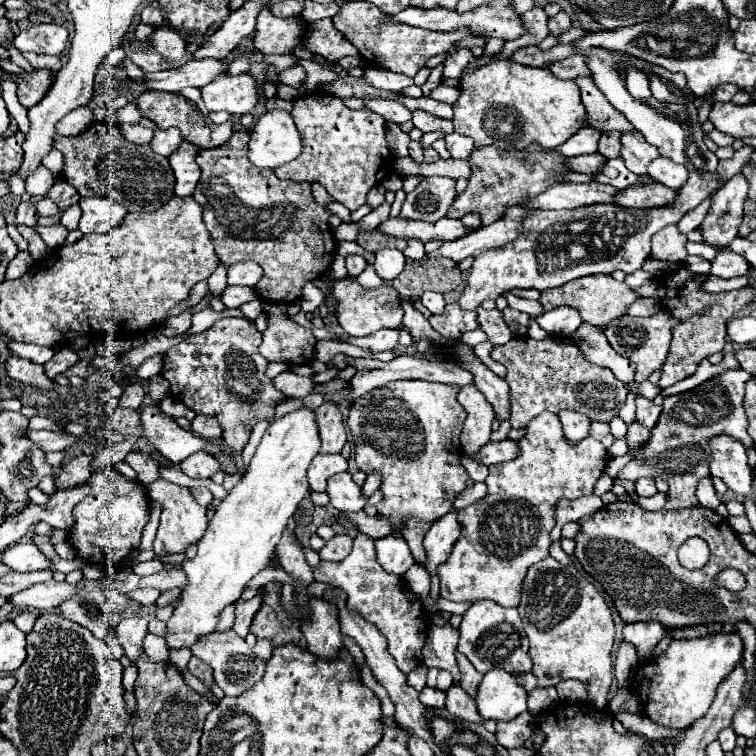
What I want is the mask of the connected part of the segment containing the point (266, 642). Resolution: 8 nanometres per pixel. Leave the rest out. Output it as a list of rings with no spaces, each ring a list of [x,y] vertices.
[[[258,639],[253,648],[254,654],[261,660],[267,662],[272,656],[272,643],[269,639]]]

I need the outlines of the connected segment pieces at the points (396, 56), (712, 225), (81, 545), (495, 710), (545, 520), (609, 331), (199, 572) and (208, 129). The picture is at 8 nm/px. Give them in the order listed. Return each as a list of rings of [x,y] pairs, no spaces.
[[[344,1],[340,5],[340,11],[332,17],[334,27],[360,51],[360,57],[364,59],[366,65],[372,67],[382,67],[394,73],[404,73],[408,77],[414,77],[424,63],[428,61],[428,57],[434,55],[444,55],[450,53],[452,47],[456,47],[456,43],[460,39],[466,37],[476,37],[470,29],[454,29],[448,33],[442,31],[426,31],[426,29],[418,29],[418,27],[404,27],[404,25],[386,25],[386,29],[376,31],[376,17],[386,17],[376,5],[370,5],[368,1]]]
[[[738,173],[730,179],[712,199],[710,211],[702,221],[702,237],[712,247],[728,245],[736,235],[742,223],[742,207],[748,199],[750,183],[748,179]]]
[[[76,455],[68,463],[64,463],[60,475],[56,477],[56,489],[76,487],[80,483],[90,483],[90,495],[78,503],[74,509],[74,529],[70,529],[70,541],[78,555],[82,555],[88,563],[102,565],[104,573],[114,573],[122,569],[124,561],[138,547],[144,525],[148,523],[148,497],[146,489],[134,481],[122,477],[114,467],[92,471],[90,455]]]
[[[492,669],[486,673],[476,695],[482,717],[494,721],[510,721],[524,713],[528,709],[526,699],[528,693],[524,685],[518,683],[516,675],[510,675],[504,669]]]
[[[542,413],[534,417],[526,427],[526,437],[520,439],[520,457],[500,465],[490,465],[490,473],[484,481],[488,485],[486,497],[460,511],[462,537],[456,541],[450,557],[438,565],[440,595],[450,601],[476,603],[480,599],[490,599],[502,607],[516,607],[526,569],[548,555],[552,543],[550,531],[556,525],[556,503],[560,499],[574,501],[592,495],[592,487],[606,467],[606,457],[606,447],[592,437],[582,439],[578,445],[570,445],[558,415]]]
[[[658,311],[652,317],[632,317],[632,315],[622,315],[614,321],[610,321],[604,329],[608,343],[612,345],[612,349],[616,353],[620,353],[622,357],[628,357],[634,365],[636,365],[636,373],[634,379],[636,381],[646,381],[656,369],[660,369],[666,361],[668,349],[670,349],[670,339],[672,339],[672,327],[676,325],[676,321],[666,315],[666,311]]]
[[[310,407],[296,409],[284,417],[278,417],[270,423],[266,429],[246,473],[240,485],[236,485],[228,497],[216,507],[214,519],[208,523],[208,529],[204,537],[198,541],[198,555],[194,559],[186,559],[182,563],[182,569],[188,575],[188,587],[182,591],[180,605],[174,609],[174,615],[168,621],[168,633],[166,633],[166,645],[168,647],[192,647],[200,635],[216,631],[218,613],[234,603],[240,593],[244,591],[246,583],[268,565],[270,555],[274,553],[278,541],[282,539],[282,533],[290,521],[290,517],[296,513],[300,501],[308,495],[310,485],[306,477],[306,469],[312,461],[312,457],[320,451],[320,435],[316,425],[316,413]]]
[[[148,89],[144,91],[138,101],[136,101],[138,109],[142,111],[142,115],[150,121],[154,121],[160,129],[168,129],[168,127],[178,127],[182,131],[182,139],[198,145],[200,149],[212,149],[212,147],[220,147],[228,141],[228,137],[232,135],[232,121],[226,121],[222,125],[216,125],[212,121],[208,121],[204,117],[204,113],[196,107],[196,103],[188,101],[184,95],[180,93],[166,93],[166,91],[156,91],[156,89]]]

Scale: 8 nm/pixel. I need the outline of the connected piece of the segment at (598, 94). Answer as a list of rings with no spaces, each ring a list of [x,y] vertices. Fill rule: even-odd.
[[[580,77],[576,79],[578,87],[580,87],[580,93],[582,93],[582,103],[586,107],[586,113],[588,113],[588,123],[594,127],[594,129],[600,129],[600,131],[632,131],[634,125],[622,117],[610,103],[608,99],[604,97],[604,93],[594,85],[592,79],[588,77]]]

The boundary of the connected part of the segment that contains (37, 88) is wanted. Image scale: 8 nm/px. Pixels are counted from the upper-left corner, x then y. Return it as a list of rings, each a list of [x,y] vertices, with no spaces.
[[[36,69],[30,75],[24,73],[24,77],[18,77],[18,99],[22,107],[28,109],[30,105],[36,105],[46,95],[50,81],[52,81],[52,73],[46,69]]]

